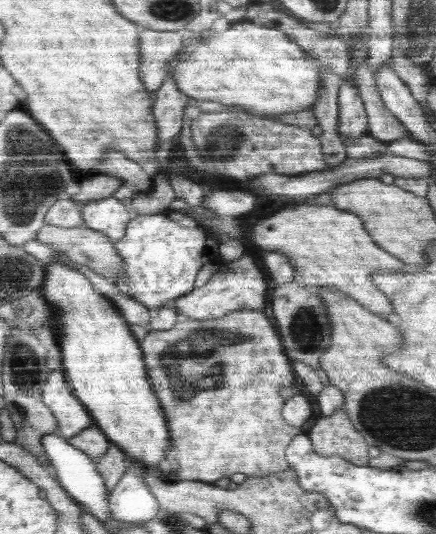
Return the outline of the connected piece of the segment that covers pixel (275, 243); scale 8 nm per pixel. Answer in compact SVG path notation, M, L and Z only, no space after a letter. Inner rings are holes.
M306 201L286 206L252 222L248 226L247 240L260 252L273 250L285 254L301 284L340 291L370 308L370 312L378 312L380 316L384 314L386 320L398 322L398 318L392 314L390 300L378 290L371 277L378 271L406 271L407 265L378 245L365 229L364 221L356 214Z

